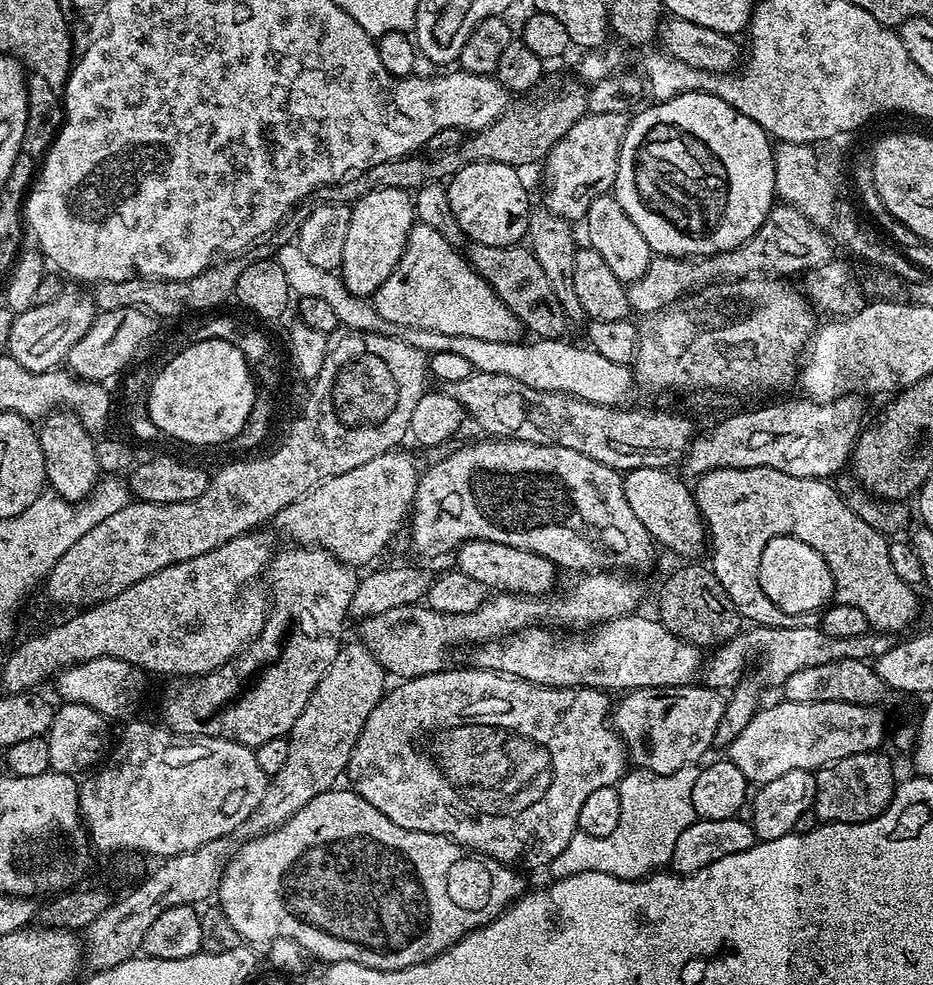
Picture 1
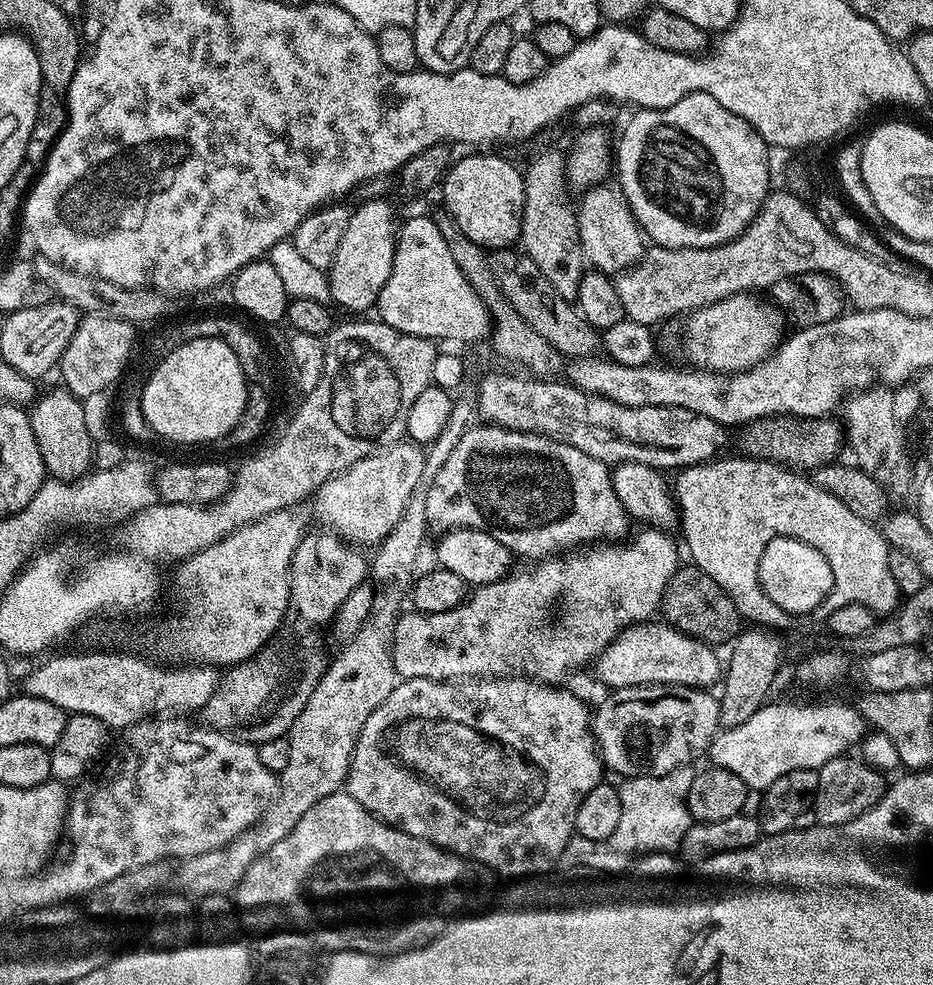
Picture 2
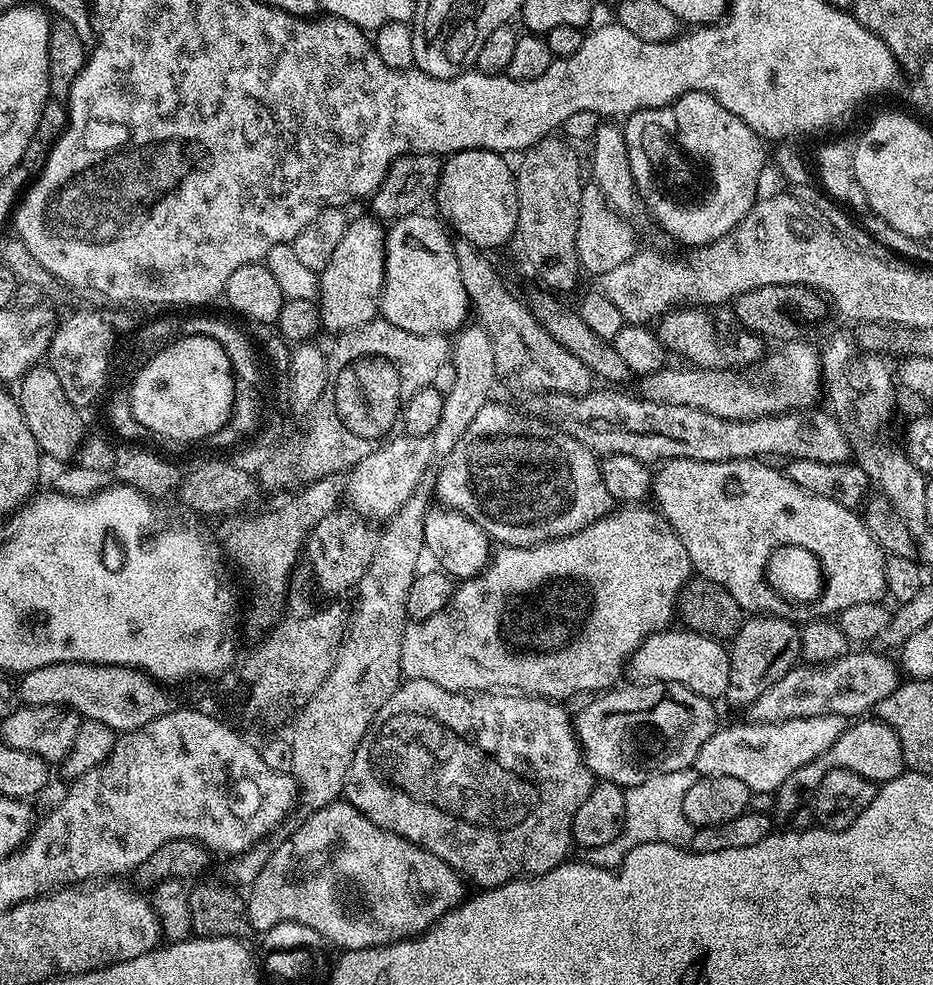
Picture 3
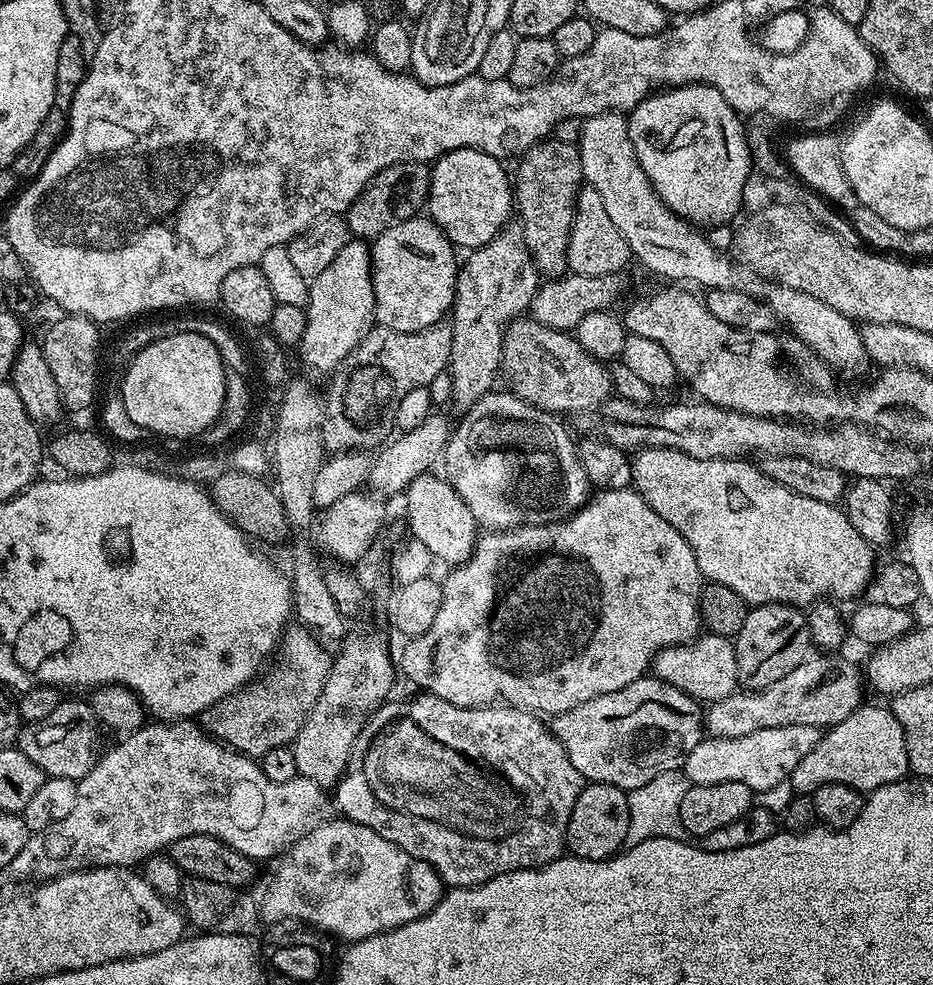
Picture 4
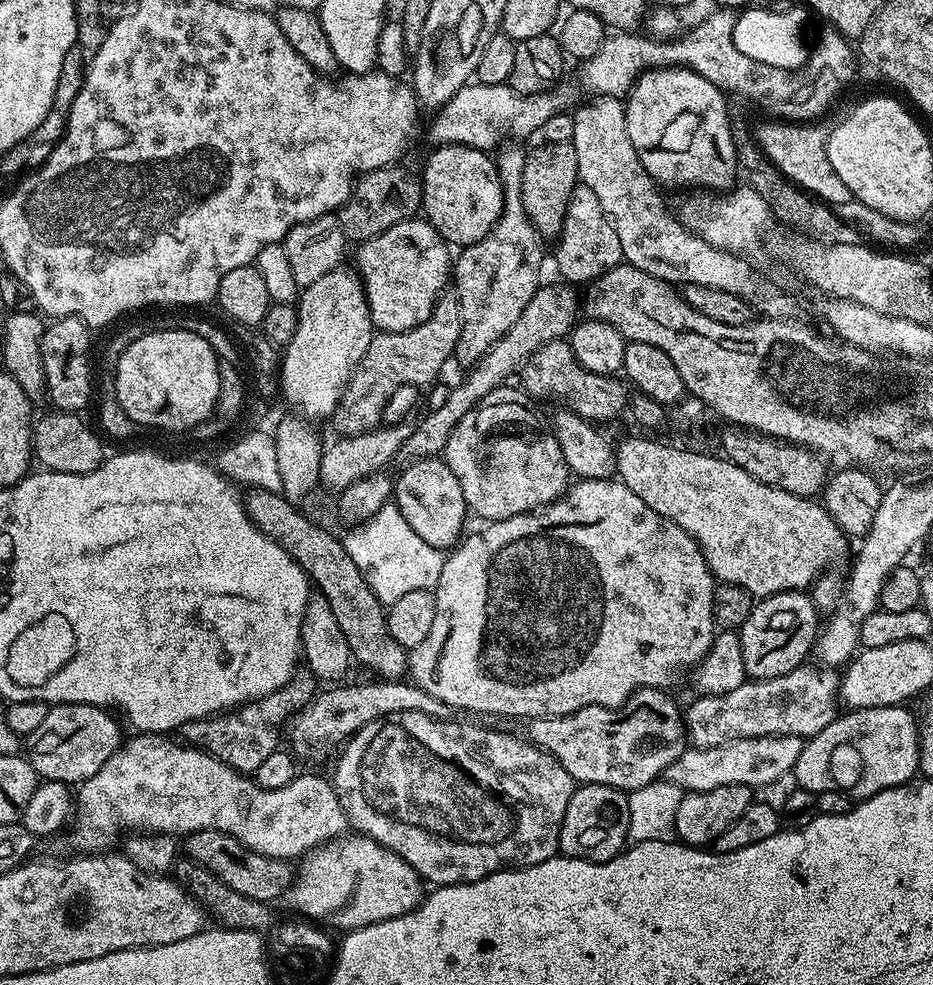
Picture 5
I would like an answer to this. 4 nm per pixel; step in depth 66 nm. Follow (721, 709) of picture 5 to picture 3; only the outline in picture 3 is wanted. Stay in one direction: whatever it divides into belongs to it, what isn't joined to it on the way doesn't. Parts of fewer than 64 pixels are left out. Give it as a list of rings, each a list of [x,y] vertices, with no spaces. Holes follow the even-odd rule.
[[[852,650],[823,666],[792,667],[781,680],[774,682],[774,686],[770,686],[770,690],[766,690],[766,694],[762,694],[762,698],[748,705],[747,715],[752,715],[749,717],[757,724],[777,724],[779,720],[794,718],[818,718],[822,714],[834,714],[845,718],[863,717],[871,713],[876,704],[882,702],[882,698],[894,694],[894,690],[902,683],[897,661],[887,660],[884,656],[887,655],[876,650]]]

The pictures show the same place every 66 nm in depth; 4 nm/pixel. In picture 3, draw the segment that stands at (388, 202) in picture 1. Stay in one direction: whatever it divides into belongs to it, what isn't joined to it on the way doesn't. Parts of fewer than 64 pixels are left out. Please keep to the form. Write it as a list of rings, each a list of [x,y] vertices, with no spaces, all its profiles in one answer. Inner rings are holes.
[[[365,214],[361,220],[349,219],[346,234],[342,234],[330,262],[318,273],[320,322],[325,333],[353,332],[377,319],[384,289],[385,239],[385,225],[371,215]]]

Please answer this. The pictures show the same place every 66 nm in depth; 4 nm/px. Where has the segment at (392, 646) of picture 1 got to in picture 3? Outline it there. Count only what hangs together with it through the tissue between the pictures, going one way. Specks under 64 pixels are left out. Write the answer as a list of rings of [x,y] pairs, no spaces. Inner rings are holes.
[[[632,502],[627,506],[617,507],[615,510],[603,516],[600,520],[596,520],[590,526],[586,526],[582,530],[578,530],[570,534],[569,536],[559,536],[553,540],[547,540],[541,544],[531,544],[529,548],[510,548],[507,546],[500,546],[491,553],[488,566],[484,571],[478,573],[477,576],[472,576],[468,580],[461,580],[455,585],[451,598],[448,599],[448,605],[442,610],[438,610],[438,614],[434,614],[430,618],[425,620],[418,620],[409,623],[404,629],[404,633],[401,636],[401,670],[402,673],[409,680],[425,680],[426,682],[434,682],[434,686],[442,686],[442,690],[447,692],[458,692],[461,694],[488,694],[493,690],[503,690],[508,694],[523,694],[526,696],[538,696],[542,700],[554,700],[557,702],[568,702],[571,696],[580,696],[583,692],[587,694],[599,694],[615,685],[616,680],[620,676],[620,671],[625,671],[629,657],[633,656],[638,650],[638,646],[648,636],[652,636],[656,632],[665,631],[669,627],[668,624],[678,612],[678,601],[680,598],[680,589],[693,579],[694,573],[692,570],[692,563],[690,562],[690,554],[686,554],[686,546],[682,546],[682,538],[678,538],[678,534],[674,534],[674,530],[670,526],[670,522],[665,516],[661,516],[659,511],[655,507],[649,506],[649,508],[643,508],[645,505],[640,502]]]

